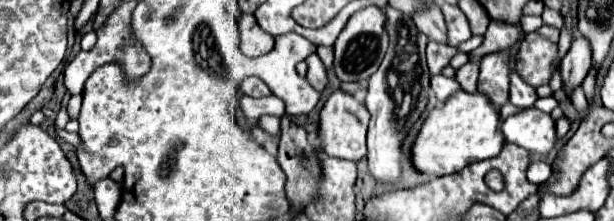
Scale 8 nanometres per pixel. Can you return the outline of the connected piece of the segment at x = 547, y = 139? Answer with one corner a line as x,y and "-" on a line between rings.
535,107
523,109
511,115
509,119
505,119
503,133
505,133
505,141
525,147
529,153
541,157
545,157
557,141
555,121
551,119
551,115

